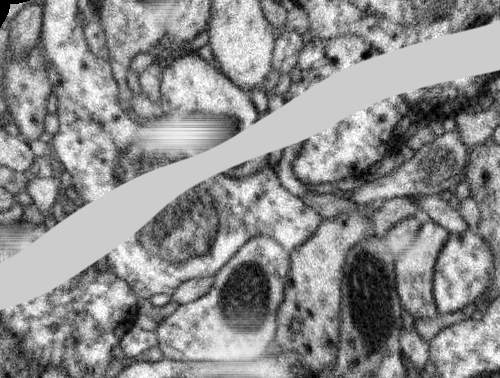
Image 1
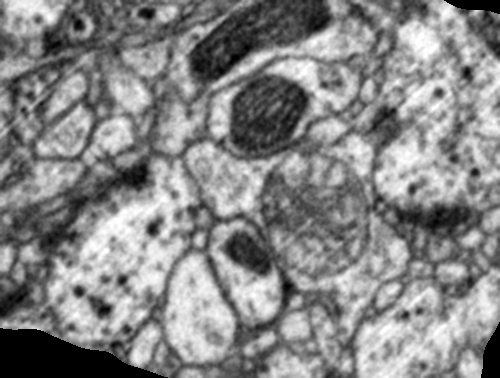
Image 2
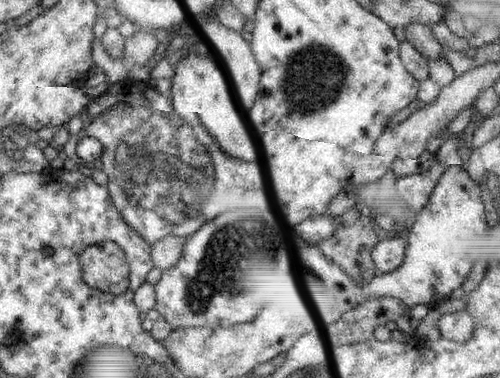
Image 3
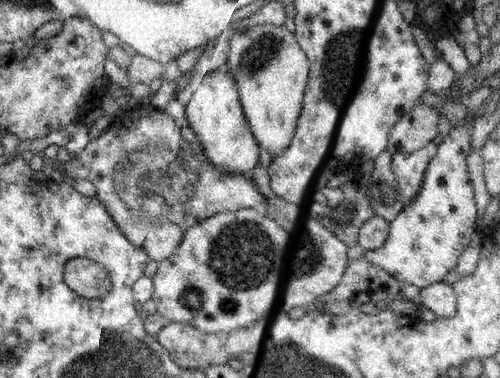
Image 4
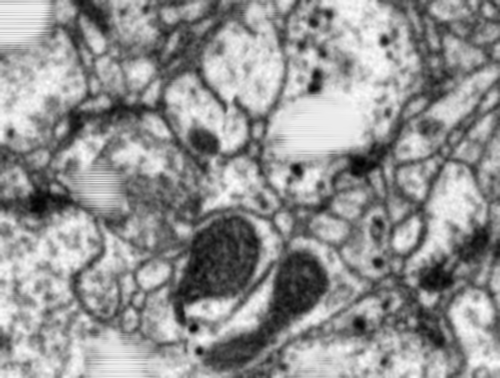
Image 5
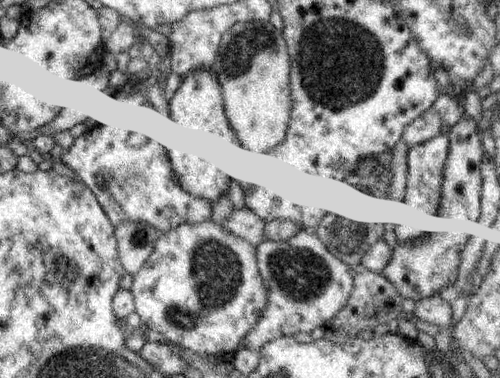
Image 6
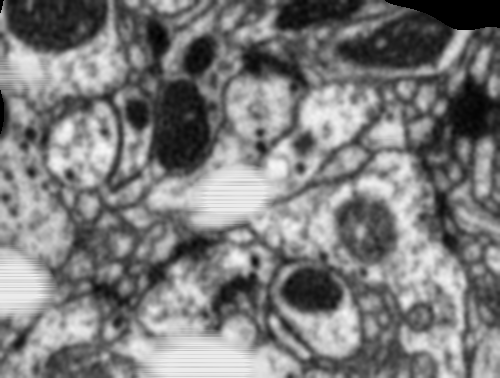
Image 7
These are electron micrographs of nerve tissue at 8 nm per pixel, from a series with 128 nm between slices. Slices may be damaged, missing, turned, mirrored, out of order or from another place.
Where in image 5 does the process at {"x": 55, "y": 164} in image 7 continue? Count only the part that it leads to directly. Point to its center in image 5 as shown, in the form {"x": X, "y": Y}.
{"x": 404, "y": 237}

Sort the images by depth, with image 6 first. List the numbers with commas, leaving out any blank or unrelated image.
6, 4, 3, 5, 2, 1, 7

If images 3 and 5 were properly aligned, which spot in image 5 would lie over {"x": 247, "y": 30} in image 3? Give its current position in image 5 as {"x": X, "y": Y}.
{"x": 276, "y": 21}

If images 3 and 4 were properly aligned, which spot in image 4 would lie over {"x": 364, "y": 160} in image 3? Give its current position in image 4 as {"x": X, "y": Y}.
{"x": 356, "y": 135}

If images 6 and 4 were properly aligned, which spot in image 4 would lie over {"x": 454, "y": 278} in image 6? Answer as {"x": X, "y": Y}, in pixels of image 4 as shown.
{"x": 450, "y": 268}

